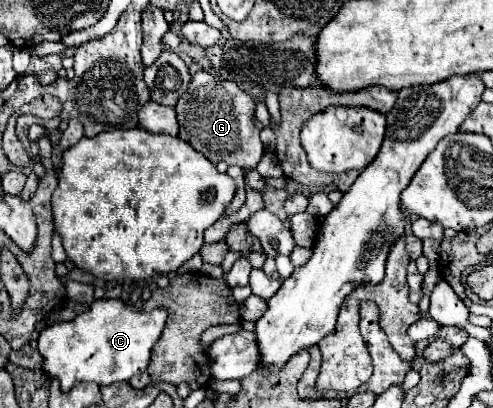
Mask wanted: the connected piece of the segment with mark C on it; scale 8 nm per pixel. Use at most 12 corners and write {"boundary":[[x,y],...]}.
{"boundary":[[96,300],[38,336],[68,392],[146,370],[166,310]]}

